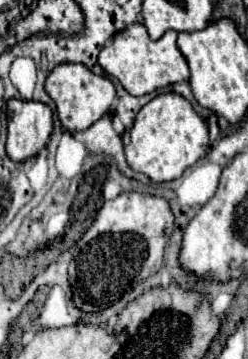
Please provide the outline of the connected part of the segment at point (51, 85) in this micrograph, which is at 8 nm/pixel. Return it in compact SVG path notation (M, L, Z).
M61 63L61 65L57 65L49 73L49 77L45 81L45 89L57 105L57 115L59 115L63 129L71 131L71 133L83 131L91 123L95 123L99 117L103 117L111 109L111 103L115 99L113 83L105 75L95 75L83 63Z

